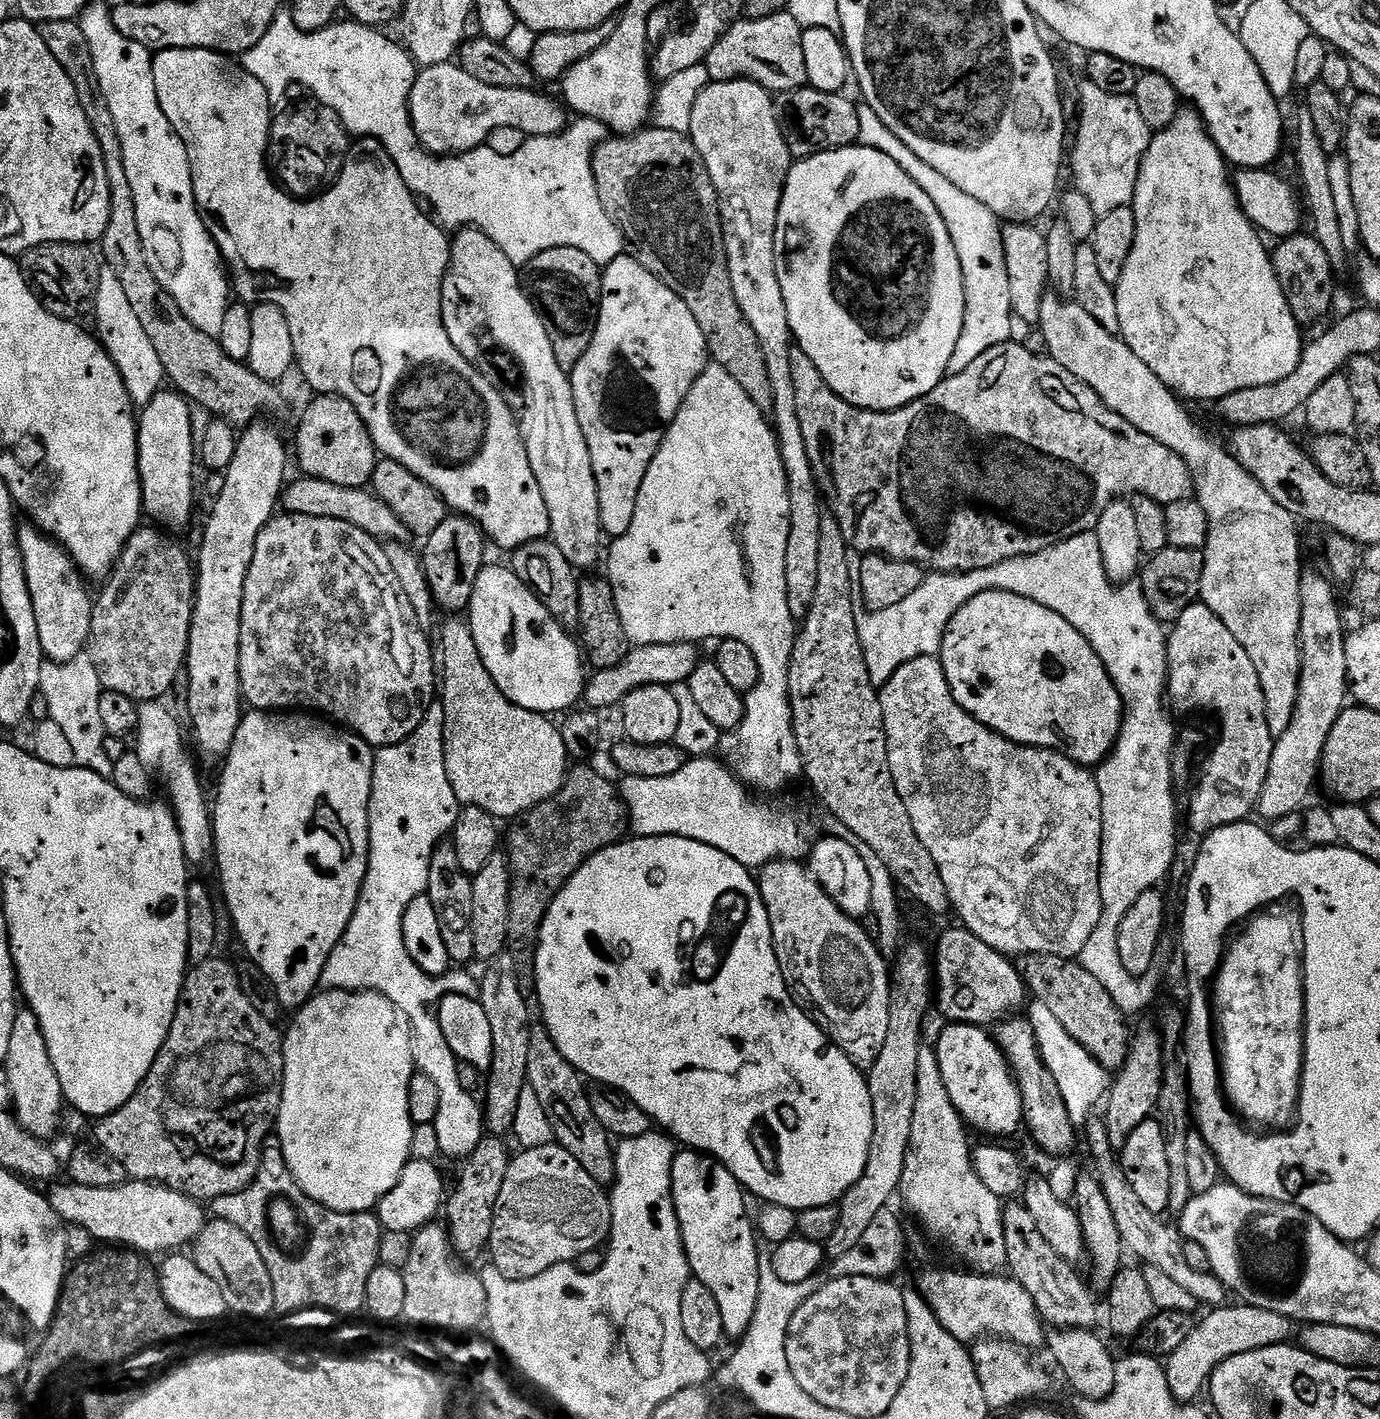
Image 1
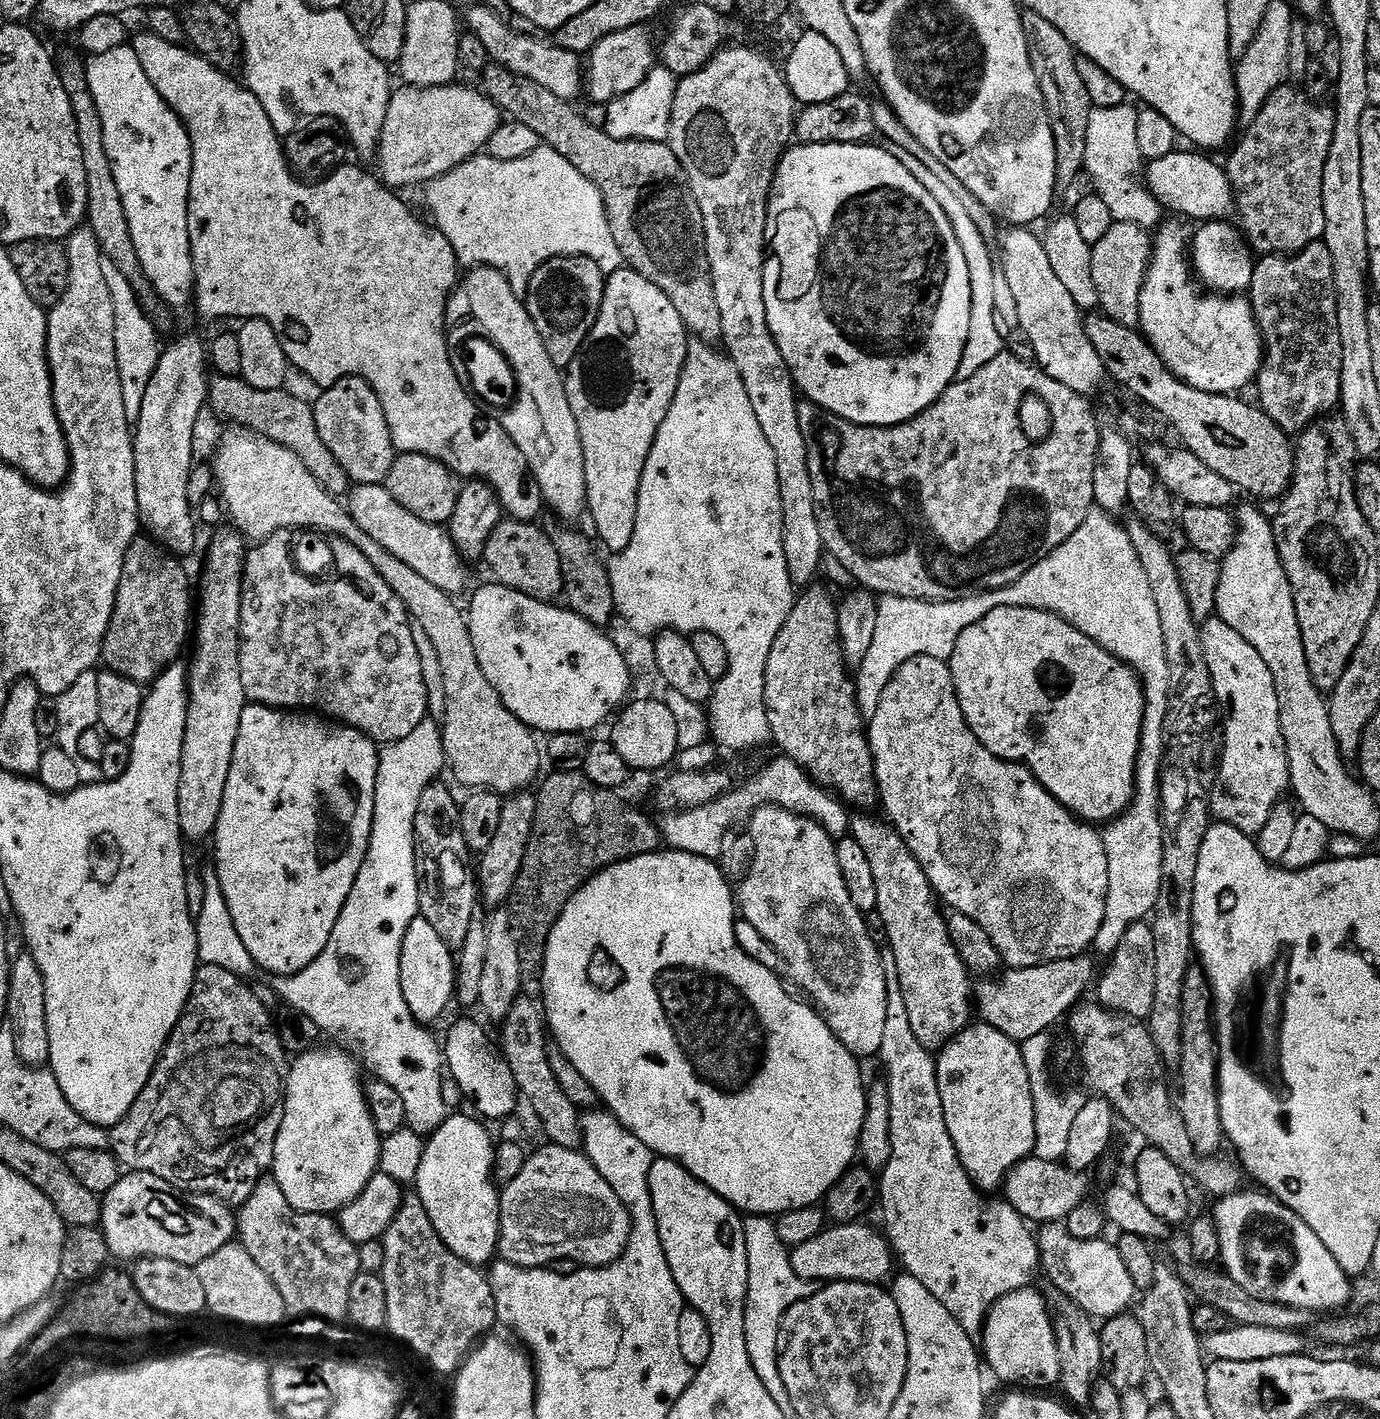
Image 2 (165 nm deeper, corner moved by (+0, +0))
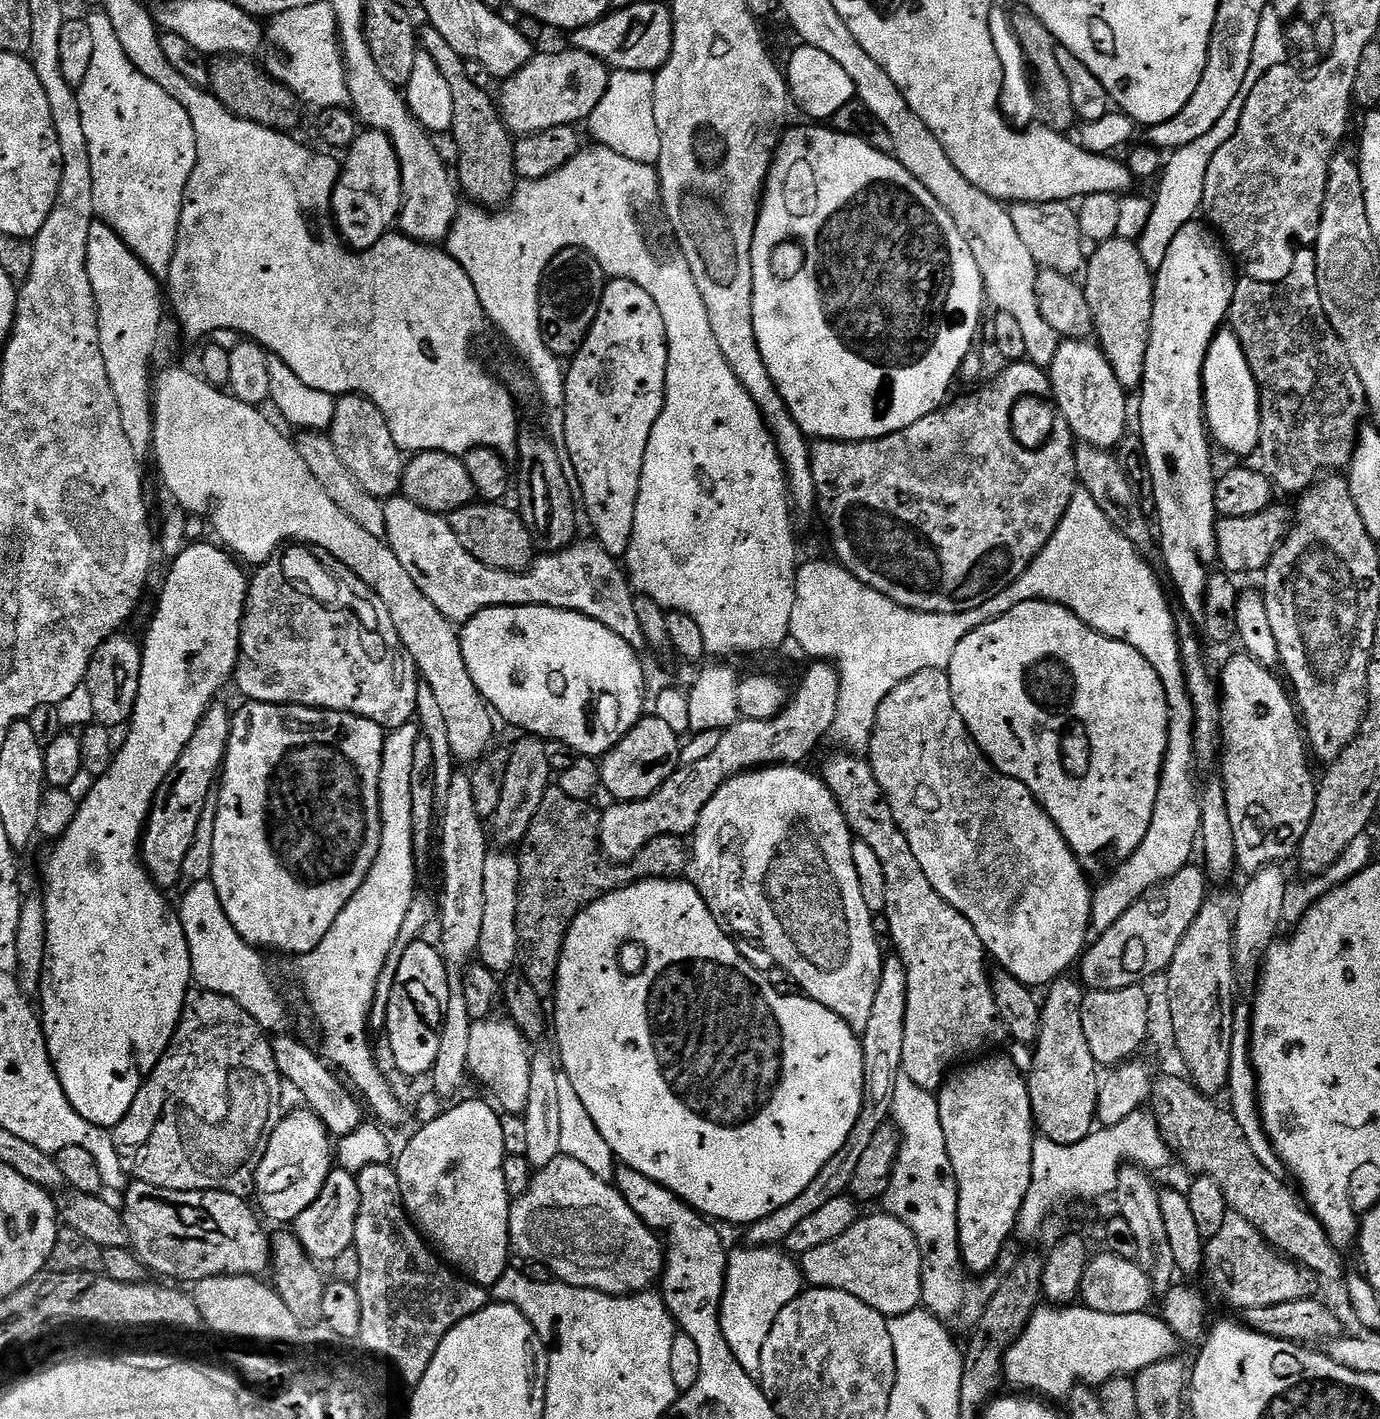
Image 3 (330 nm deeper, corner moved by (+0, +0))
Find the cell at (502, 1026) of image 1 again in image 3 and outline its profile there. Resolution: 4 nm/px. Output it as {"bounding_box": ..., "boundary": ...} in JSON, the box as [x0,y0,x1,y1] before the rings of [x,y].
{"bounding_box":[478,850,520,974],"boundary":[[[496,850],[489,851],[488,857],[486,858],[486,871],[485,871],[485,885],[486,885],[486,911],[485,918],[482,918],[482,938],[480,939],[480,950],[478,953],[478,960],[481,965],[485,968],[489,968],[490,971],[497,974],[508,974],[513,971],[512,967],[517,967],[520,958],[520,939],[518,938],[518,926],[516,925],[516,919],[518,918],[518,898],[520,897],[520,862],[519,859],[514,855],[511,856],[511,851],[500,850],[504,852],[496,852]]]}

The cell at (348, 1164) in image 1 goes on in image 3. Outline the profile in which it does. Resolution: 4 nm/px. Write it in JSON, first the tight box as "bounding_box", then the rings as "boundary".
{"bounding_box":[254,1110,334,1226],"boundary":[[[311,1110],[303,1111],[289,1111],[281,1119],[279,1126],[270,1138],[270,1146],[262,1158],[260,1168],[254,1174],[254,1192],[257,1197],[260,1195],[261,1209],[259,1208],[259,1211],[265,1217],[268,1215],[270,1219],[277,1220],[280,1226],[291,1225],[320,1197],[328,1183],[328,1176],[334,1171],[333,1137],[315,1112]]]}

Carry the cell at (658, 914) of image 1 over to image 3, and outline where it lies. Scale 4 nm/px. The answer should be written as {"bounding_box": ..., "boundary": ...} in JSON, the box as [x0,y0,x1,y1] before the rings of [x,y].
{"bounding_box":[554,878,864,1226],"boundary":[[[677,878],[675,880],[640,880],[636,884],[627,884],[624,888],[607,892],[600,900],[595,900],[589,908],[582,909],[576,915],[566,934],[566,942],[560,955],[560,965],[556,975],[554,1036],[556,1032],[556,1044],[560,1047],[560,1050],[558,1049],[559,1067],[566,1079],[574,1086],[574,1090],[578,1090],[578,1098],[582,1098],[582,1106],[586,1106],[586,1114],[590,1114],[590,1118],[594,1118],[594,1126],[598,1126],[602,1138],[606,1138],[606,1142],[610,1146],[612,1155],[623,1167],[633,1168],[638,1174],[658,1182],[664,1188],[669,1188],[679,1200],[685,1200],[694,1211],[699,1212],[709,1221],[721,1222],[720,1220],[725,1220],[728,1224],[747,1226],[774,1214],[774,1210],[782,1210],[782,1206],[794,1202],[794,1198],[798,1198],[802,1194],[802,1190],[806,1190],[806,1186],[810,1186],[810,1182],[814,1182],[814,1178],[818,1178],[822,1166],[826,1166],[830,1162],[830,1158],[834,1158],[834,1154],[838,1154],[838,1150],[842,1150],[842,1146],[846,1146],[846,1138],[850,1138],[850,1134],[858,1122],[858,1114],[862,1110],[864,1101],[864,1045],[861,1037],[853,1032],[852,1027],[826,1006],[822,1006],[818,1002],[804,1004],[804,1000],[780,1000],[780,996],[776,996],[776,992],[772,992],[772,988],[768,988],[768,984],[764,984],[764,980],[760,980],[760,976],[756,976],[756,972],[752,972],[752,968],[748,968],[748,964],[744,964],[744,960],[740,960],[740,956],[736,956],[736,952],[732,952],[732,944],[728,944],[728,940],[724,940],[724,936],[720,936],[722,925],[716,919],[716,915],[708,909],[704,896],[696,888],[695,883],[688,881],[687,884],[686,881],[687,879]]]}

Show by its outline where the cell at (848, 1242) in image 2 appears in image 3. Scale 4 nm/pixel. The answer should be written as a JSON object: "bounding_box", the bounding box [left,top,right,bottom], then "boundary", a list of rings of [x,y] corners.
{"bounding_box":[802,1214,924,1318],"boundary":[[[887,1214],[879,1215],[868,1216],[865,1220],[864,1217],[857,1219],[856,1224],[850,1226],[850,1230],[846,1230],[846,1234],[842,1234],[834,1242],[803,1253],[802,1271],[803,1279],[811,1287],[846,1290],[846,1294],[854,1294],[854,1298],[866,1302],[866,1306],[891,1318],[921,1307],[924,1255],[920,1252],[920,1243],[901,1220]]]}

